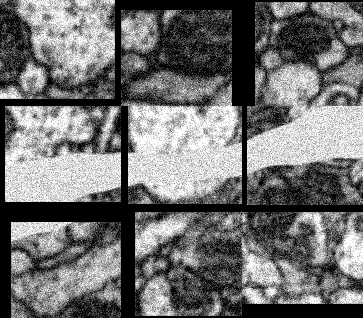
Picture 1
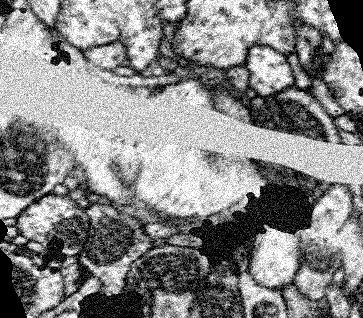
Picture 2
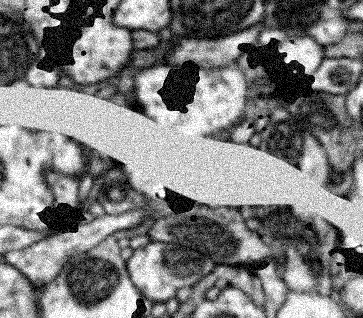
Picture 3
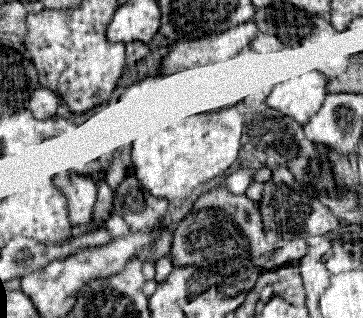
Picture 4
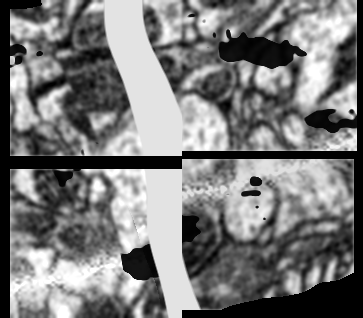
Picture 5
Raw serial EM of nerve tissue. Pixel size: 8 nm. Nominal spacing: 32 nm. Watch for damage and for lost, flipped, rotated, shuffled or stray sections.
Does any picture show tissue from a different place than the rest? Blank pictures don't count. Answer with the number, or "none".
none

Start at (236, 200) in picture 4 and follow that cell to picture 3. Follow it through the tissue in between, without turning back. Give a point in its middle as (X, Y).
(212, 233)

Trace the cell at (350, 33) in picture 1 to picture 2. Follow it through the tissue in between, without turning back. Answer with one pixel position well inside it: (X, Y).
(339, 308)

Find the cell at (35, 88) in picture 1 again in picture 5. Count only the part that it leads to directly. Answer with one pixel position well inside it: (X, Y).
(293, 131)

